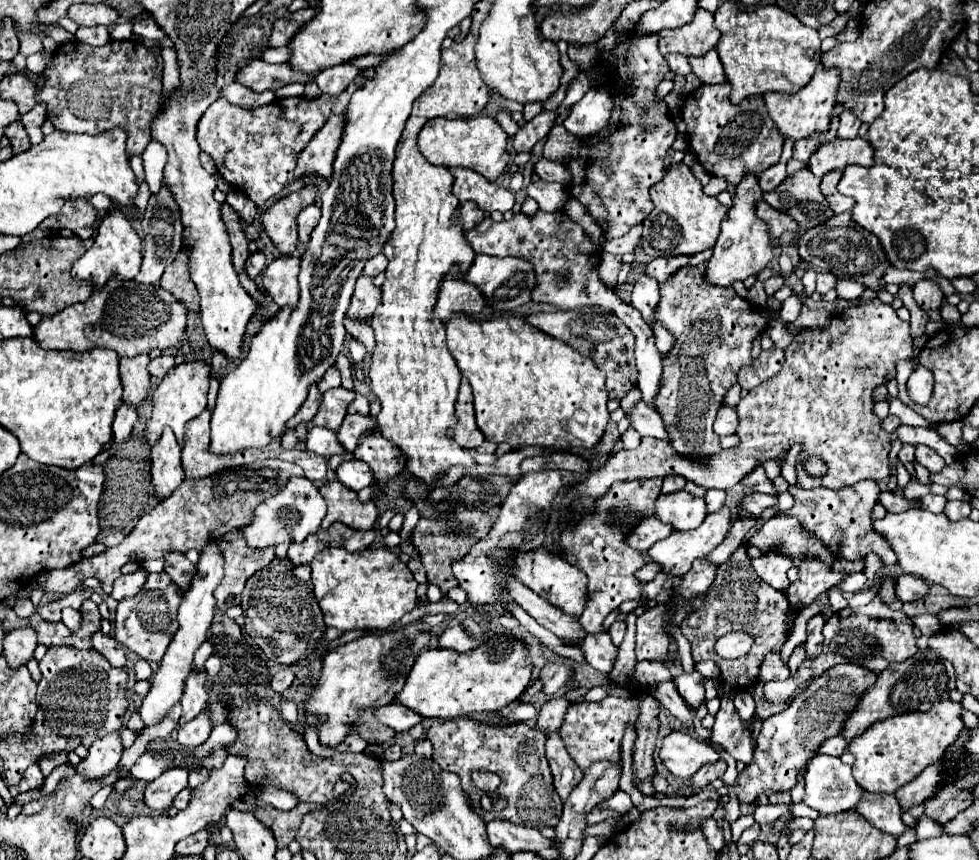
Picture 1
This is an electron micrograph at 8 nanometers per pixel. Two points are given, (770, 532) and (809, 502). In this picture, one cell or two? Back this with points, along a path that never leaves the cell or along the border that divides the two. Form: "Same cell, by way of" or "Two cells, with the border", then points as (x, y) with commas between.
Two cells, with the border (786, 512), (786, 514), (798, 517), (803, 527), (814, 533), (831, 550), (831, 553), (834, 553), (835, 557)

